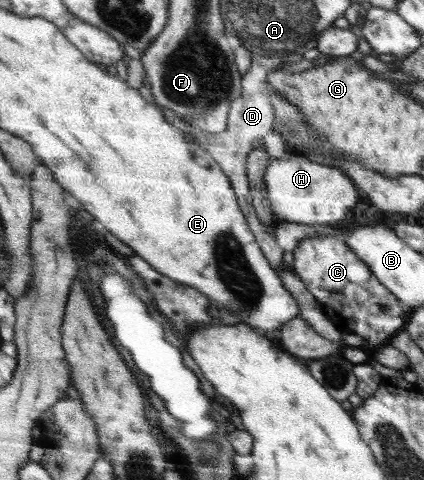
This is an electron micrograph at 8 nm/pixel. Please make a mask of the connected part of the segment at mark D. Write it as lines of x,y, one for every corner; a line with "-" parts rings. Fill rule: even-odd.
252,53
251,67
242,76
242,92
238,100
232,101
230,111
228,111
228,129
226,132
211,133
208,141
202,141
202,147
216,160
219,161
223,171
228,175
235,193
238,195
238,203
240,210
246,215
247,222
255,234
256,241
262,247
263,253
267,256
267,260
275,269
281,269
281,265
285,265
282,260
284,249
282,249
275,240
273,233
265,230
265,225
258,220
254,201
251,197
251,189
246,173
246,159
248,154
254,150
254,143
266,137
267,133
275,130
275,111
269,96
269,84
267,84
267,75
280,65
280,61
284,59
282,56
256,55

